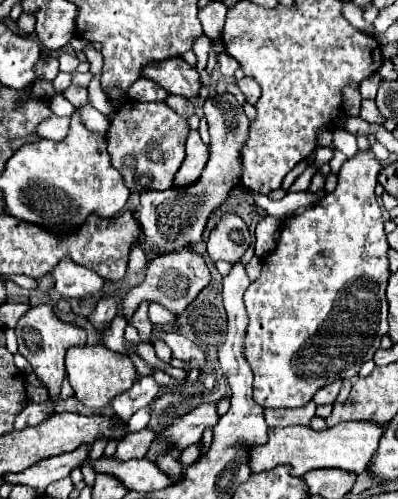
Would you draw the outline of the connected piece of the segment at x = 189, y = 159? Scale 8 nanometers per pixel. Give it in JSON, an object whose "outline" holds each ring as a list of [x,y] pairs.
{"outline":[[[190,131],[186,141],[186,159],[176,173],[174,187],[188,187],[194,181],[198,181],[202,169],[206,167],[206,161],[208,161],[208,147],[202,143],[198,131]]]}

